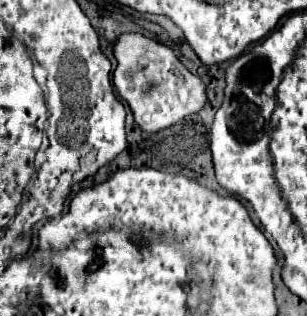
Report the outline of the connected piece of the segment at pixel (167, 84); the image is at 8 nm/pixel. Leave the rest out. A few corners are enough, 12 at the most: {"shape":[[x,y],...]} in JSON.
{"shape":[[141,33],[113,45],[113,85],[157,133],[207,105],[207,85]]}

